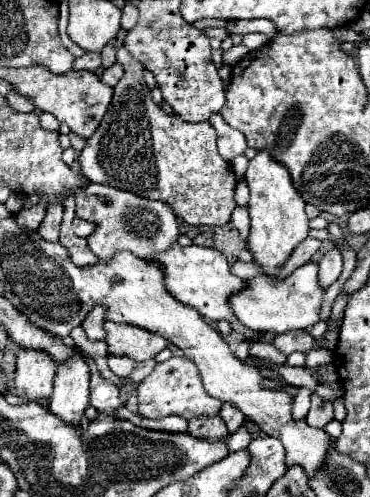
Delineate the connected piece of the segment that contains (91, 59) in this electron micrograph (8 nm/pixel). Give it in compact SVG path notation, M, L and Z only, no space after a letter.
M84 53L82 57L78 57L78 59L74 61L74 69L76 69L76 71L84 69L84 71L96 73L96 71L100 69L100 53Z

